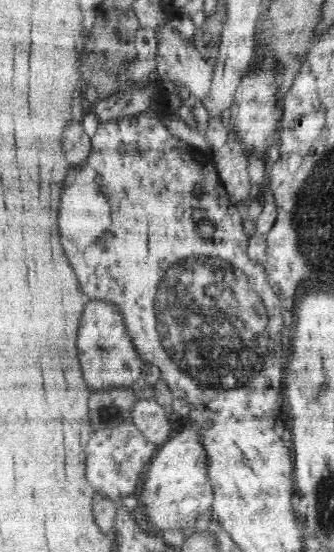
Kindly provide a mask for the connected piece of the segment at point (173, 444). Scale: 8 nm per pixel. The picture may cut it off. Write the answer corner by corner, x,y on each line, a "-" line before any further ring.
200,427
184,428
162,445
148,463
149,471
141,485
139,505
143,506
147,529
162,534
165,529
185,529
212,506
214,491
208,480
208,457
200,442

